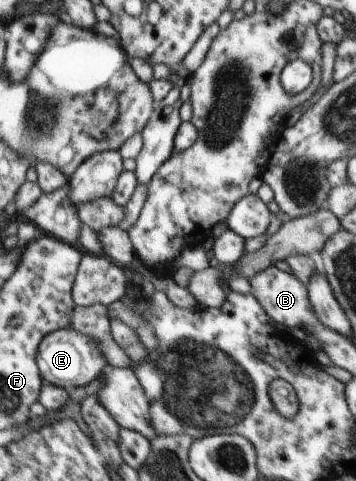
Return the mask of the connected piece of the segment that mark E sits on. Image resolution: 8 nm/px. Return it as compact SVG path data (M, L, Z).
M70 327L45 335L38 344L35 360L41 379L67 391L88 385L102 373L103 367L108 365L97 341Z

